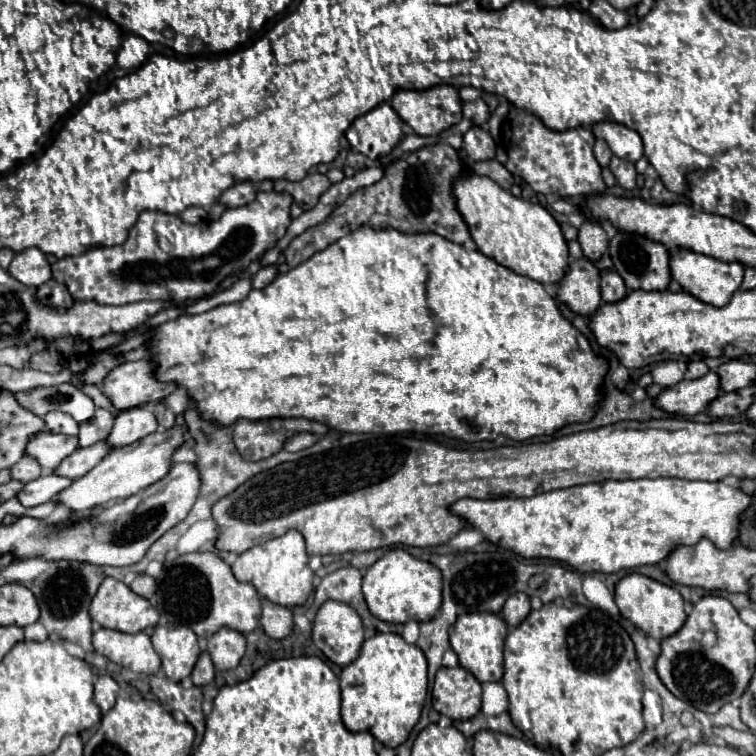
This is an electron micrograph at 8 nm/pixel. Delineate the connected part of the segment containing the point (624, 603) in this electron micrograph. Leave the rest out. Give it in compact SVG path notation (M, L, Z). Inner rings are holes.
M631 572L627 576L623 576L617 586L615 586L615 602L619 612L631 620L637 628L641 628L645 634L661 640L667 638L667 634L675 634L675 630L679 630L679 626L683 626L685 622L685 610L683 610L683 598L681 594L667 584L661 584L649 576Z

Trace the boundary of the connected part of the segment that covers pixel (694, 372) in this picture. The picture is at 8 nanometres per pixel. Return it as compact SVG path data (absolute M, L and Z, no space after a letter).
M695 360L695 362L689 362L689 368L687 368L687 372L685 372L685 378L689 378L689 380L695 380L695 378L701 378L701 376L705 376L707 372L709 372L707 364L705 364L703 360Z

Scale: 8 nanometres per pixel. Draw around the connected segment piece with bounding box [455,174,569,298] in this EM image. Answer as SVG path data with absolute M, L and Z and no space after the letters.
M467 174L455 182L455 198L457 208L463 214L471 236L475 236L477 248L483 254L495 258L499 264L515 270L517 274L541 282L549 295L554 298L557 296L558 287L547 282L559 282L567 274L569 248L561 226L555 222L547 208L517 198L495 184L491 178L477 174Z

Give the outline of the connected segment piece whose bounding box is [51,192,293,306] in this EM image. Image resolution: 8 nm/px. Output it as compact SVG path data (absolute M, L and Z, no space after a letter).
M257 192L257 198L251 204L239 208L227 208L219 220L201 224L185 224L177 216L169 216L163 212L141 212L137 224L129 230L129 238L125 244L113 248L91 248L81 256L61 258L51 266L53 280L65 284L73 300L93 300L97 304L111 304L111 306L139 302L139 300L183 302L185 298L201 298L205 294L211 294L225 276L241 272L253 260L259 260L265 254L265 250L273 248L277 240L285 236L287 226L291 222L289 218L291 202L293 198L285 192Z

